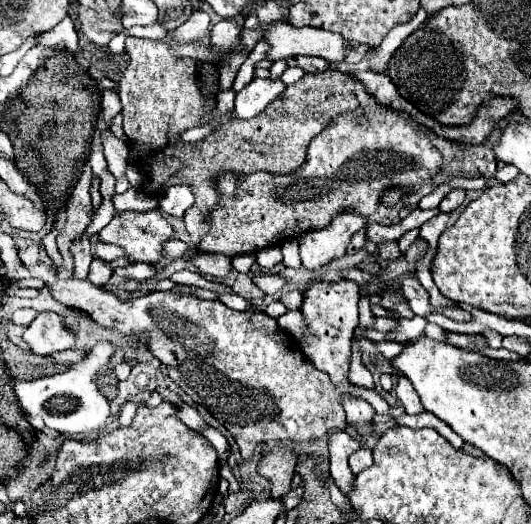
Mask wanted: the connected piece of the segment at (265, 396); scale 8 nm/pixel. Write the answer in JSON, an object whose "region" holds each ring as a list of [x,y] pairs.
{"region":[[[27,241],[27,249],[19,251],[19,257],[21,263],[27,265],[31,277],[45,281],[57,301],[83,309],[101,325],[115,327],[121,333],[135,333],[137,337],[143,333],[143,341],[149,345],[151,353],[167,365],[169,379],[227,427],[245,461],[253,455],[255,445],[263,441],[297,443],[323,437],[333,429],[343,431],[345,411],[341,407],[341,393],[345,391],[365,399],[381,415],[391,409],[373,389],[357,385],[335,387],[323,371],[317,371],[305,359],[301,345],[263,311],[241,313],[229,309],[221,301],[205,301],[175,291],[153,291],[131,301],[119,301],[103,287],[95,287],[89,281],[59,281],[43,245]]]}

